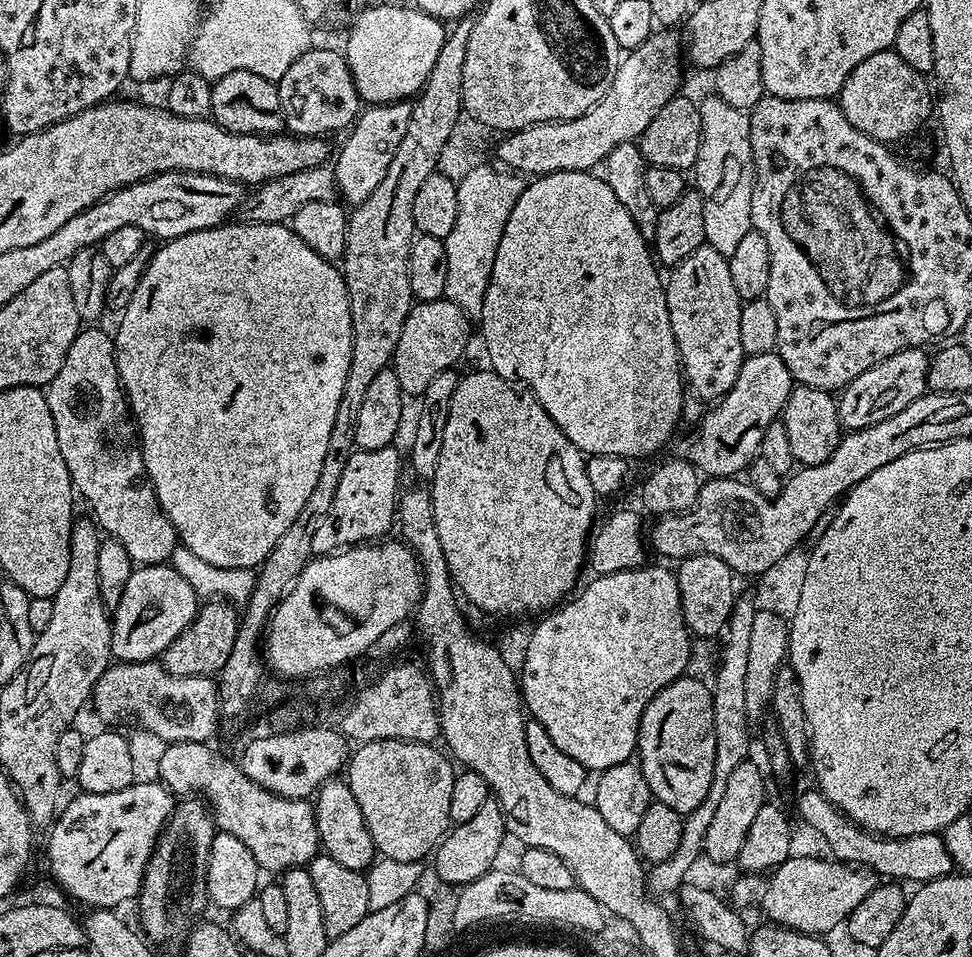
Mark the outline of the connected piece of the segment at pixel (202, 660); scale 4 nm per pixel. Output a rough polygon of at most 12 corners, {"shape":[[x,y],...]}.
{"shape":[[212,598],[162,657],[175,676],[215,677],[234,650],[237,609]]}

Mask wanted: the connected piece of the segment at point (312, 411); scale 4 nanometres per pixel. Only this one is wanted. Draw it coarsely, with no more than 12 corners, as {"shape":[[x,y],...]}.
{"shape":[[284,224],[155,249],[114,331],[179,543],[255,569],[350,370]]}

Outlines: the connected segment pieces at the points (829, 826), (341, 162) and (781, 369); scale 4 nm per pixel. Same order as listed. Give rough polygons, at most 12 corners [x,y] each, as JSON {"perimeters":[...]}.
{"perimeters":[[[819,790],[799,819],[839,863],[929,884],[953,875],[941,833],[878,836]],[[412,104],[365,107],[343,137],[336,190],[355,206],[378,190]],[[779,351],[748,356],[686,459],[739,477],[793,387]]]}

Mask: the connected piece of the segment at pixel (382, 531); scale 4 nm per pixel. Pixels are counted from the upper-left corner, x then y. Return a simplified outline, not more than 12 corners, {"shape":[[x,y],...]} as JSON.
{"shape":[[396,446],[352,453],[316,556],[387,537],[402,491]]}

